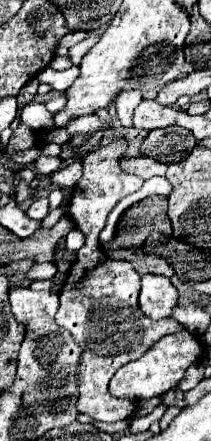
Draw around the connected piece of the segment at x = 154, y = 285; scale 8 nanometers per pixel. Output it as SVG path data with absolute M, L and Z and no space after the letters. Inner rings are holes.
M143 275L141 277L141 293L139 293L139 309L151 317L161 319L171 315L171 307L177 305L177 289L163 275Z

